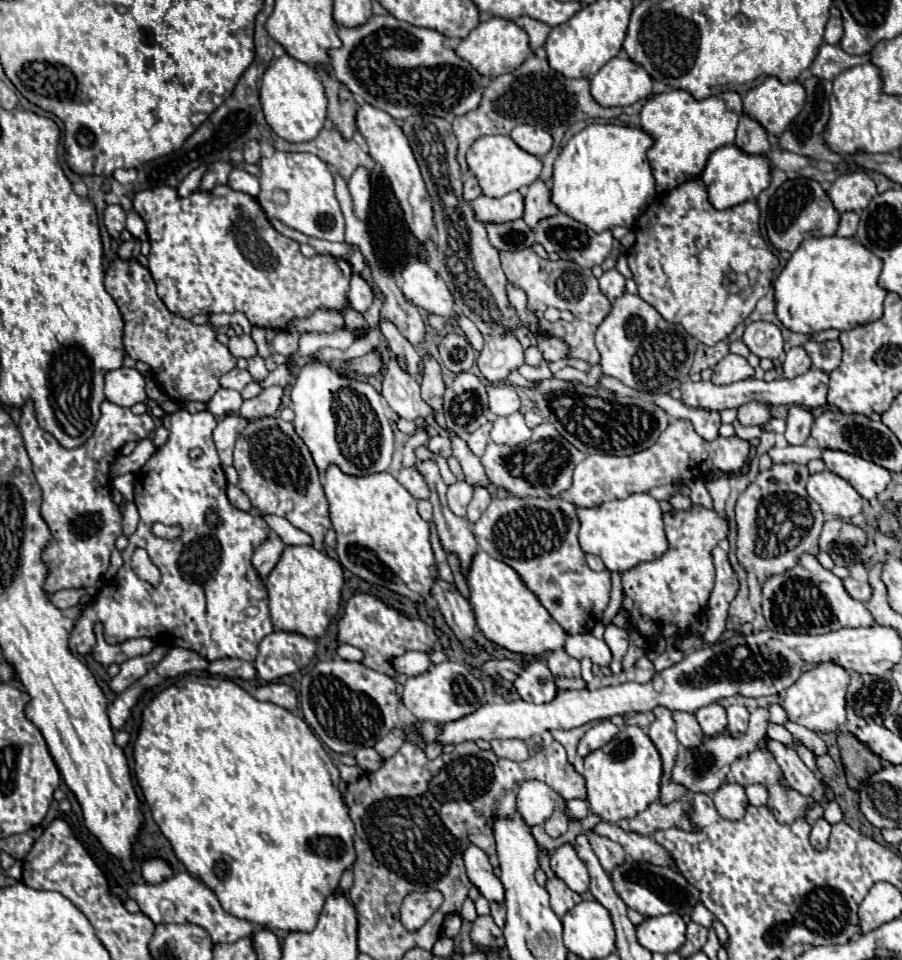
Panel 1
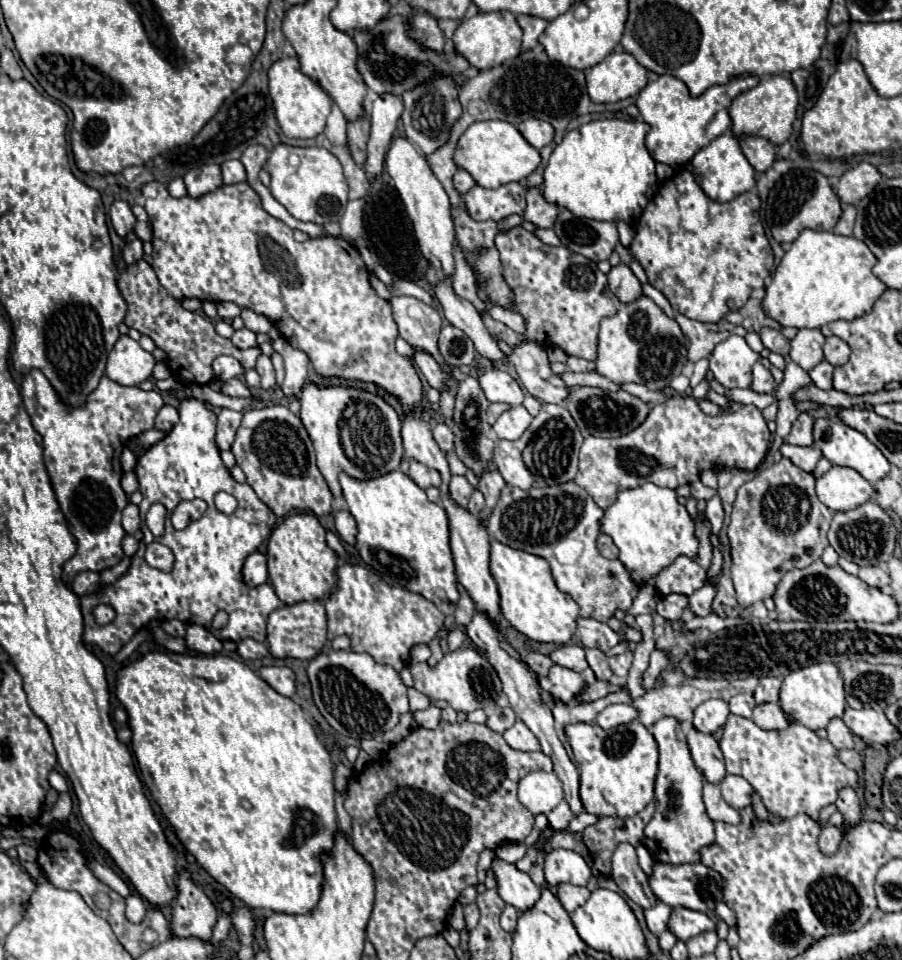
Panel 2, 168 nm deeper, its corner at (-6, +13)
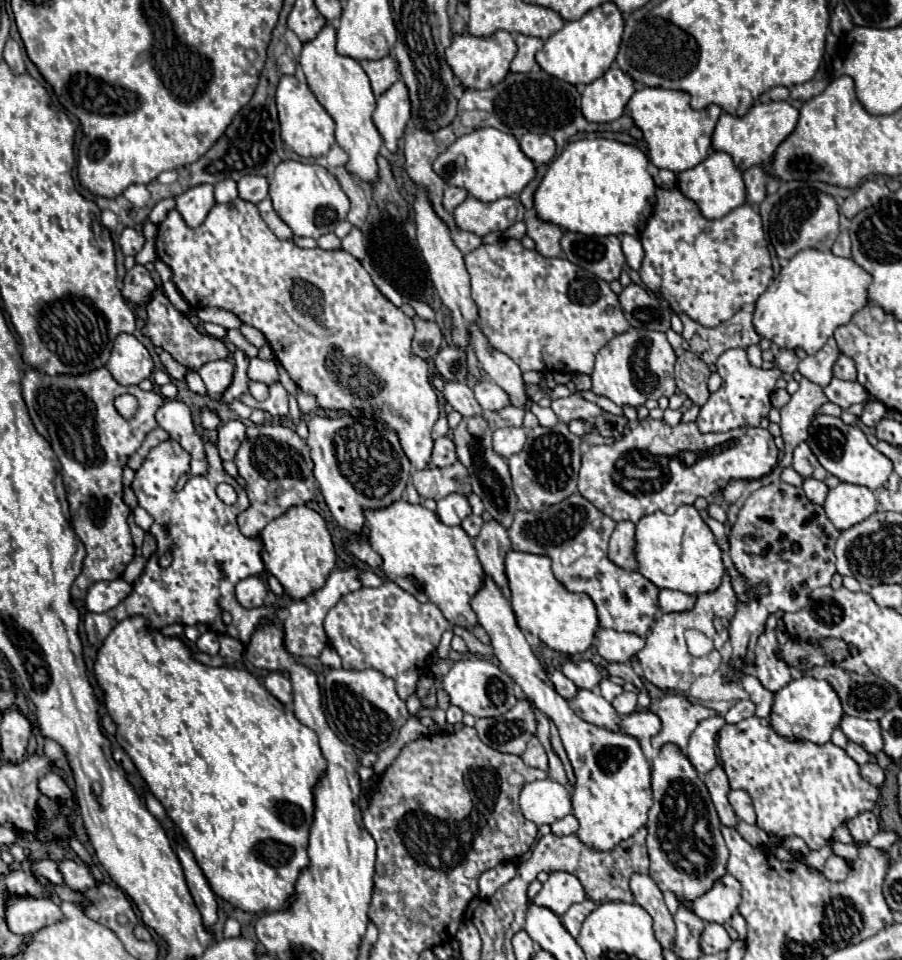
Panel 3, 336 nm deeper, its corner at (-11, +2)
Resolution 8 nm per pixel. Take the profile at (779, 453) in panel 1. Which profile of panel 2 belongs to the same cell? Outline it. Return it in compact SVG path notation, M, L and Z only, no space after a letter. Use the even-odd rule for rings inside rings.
M788 442L782 444L780 452L782 452L782 456L790 458L796 466L800 466L800 468L806 470L806 472L812 472L814 466L816 466L816 462L818 462L820 456L822 456L818 446L792 446L792 444L788 444Z

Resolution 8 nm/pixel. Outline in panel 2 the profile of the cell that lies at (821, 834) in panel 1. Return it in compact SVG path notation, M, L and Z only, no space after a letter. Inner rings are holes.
M834 824L822 826L820 836L818 836L818 846L820 846L820 850L822 850L824 854L834 854L836 848L838 848L838 844L840 844L840 840L842 840L842 836L844 836L844 832L842 832L838 826L834 826Z

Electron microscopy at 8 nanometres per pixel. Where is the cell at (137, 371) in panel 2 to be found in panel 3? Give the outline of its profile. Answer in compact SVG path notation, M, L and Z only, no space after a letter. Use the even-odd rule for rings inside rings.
M119 333L113 341L107 369L121 385L137 385L139 381L151 377L153 359L135 335Z

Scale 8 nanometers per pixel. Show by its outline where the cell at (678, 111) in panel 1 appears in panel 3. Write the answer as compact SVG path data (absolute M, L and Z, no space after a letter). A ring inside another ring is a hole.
M661 87L637 89L629 99L627 109L635 127L639 127L643 133L651 163L659 169L669 169L673 173L691 169L709 155L711 135L721 115L721 109L717 105L695 111L691 109L689 95L685 91L671 91Z

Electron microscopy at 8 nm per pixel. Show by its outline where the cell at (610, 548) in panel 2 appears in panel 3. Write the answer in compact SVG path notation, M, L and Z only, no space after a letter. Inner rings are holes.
M619 521L609 541L609 559L625 571L637 571L637 557L633 557L635 525L631 521Z

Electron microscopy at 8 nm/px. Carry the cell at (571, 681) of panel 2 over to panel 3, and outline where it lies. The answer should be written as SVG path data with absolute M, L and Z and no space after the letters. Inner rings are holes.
M579 689L579 693L575 695L573 701L569 701L569 705L587 723L593 723L593 725L609 729L609 731L619 731L621 715L599 693Z

